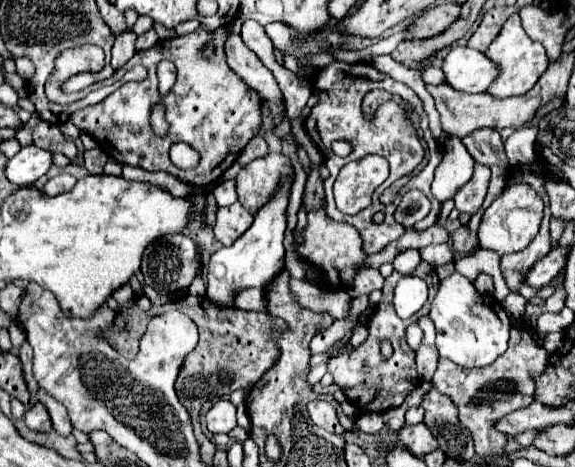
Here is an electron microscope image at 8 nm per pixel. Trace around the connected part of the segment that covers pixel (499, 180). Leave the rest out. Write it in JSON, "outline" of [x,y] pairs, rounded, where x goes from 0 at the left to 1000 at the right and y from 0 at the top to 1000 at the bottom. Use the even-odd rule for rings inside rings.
{"outline":[[[837,274],[823,287],[816,287],[812,296],[805,296],[805,308],[809,308],[812,325],[826,338],[826,347],[840,347],[857,368],[850,411],[840,433],[840,445],[850,445],[850,437],[857,437],[857,428],[875,411],[885,364],[889,364],[889,351],[878,330],[878,308],[875,308],[868,283],[857,274]]]}

